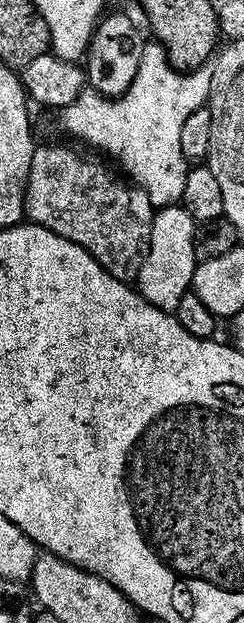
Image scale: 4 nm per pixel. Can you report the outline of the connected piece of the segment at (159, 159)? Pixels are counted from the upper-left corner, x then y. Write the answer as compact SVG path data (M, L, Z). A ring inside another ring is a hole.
M148 41L144 44L141 64L138 65L134 83L124 95L118 99L108 99L87 87L72 105L61 110L60 117L70 134L88 142L92 147L101 147L108 155L113 155L124 166L123 174L150 197L150 205L163 209L184 202L183 194L190 164L182 153L182 128L192 114L198 113L198 109L209 106L211 98L211 70L201 69L187 73L178 71L169 63L164 47L155 41Z

